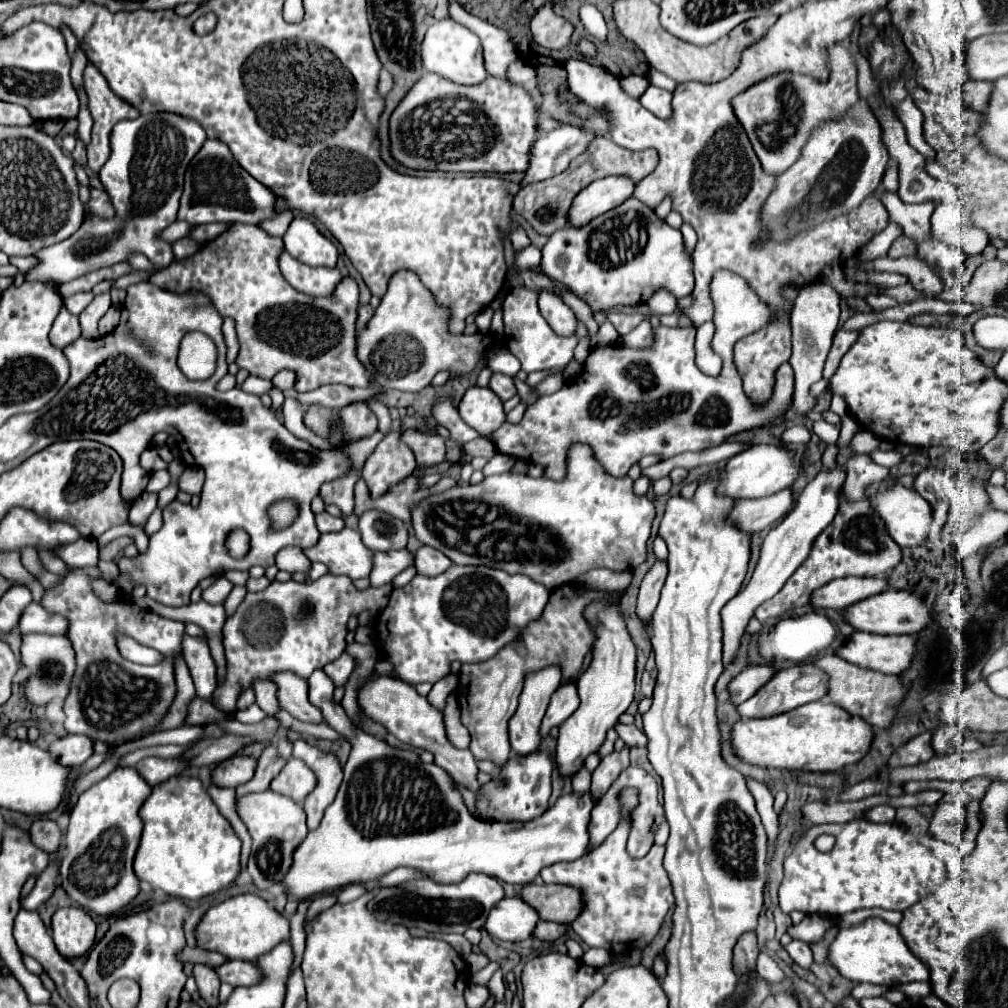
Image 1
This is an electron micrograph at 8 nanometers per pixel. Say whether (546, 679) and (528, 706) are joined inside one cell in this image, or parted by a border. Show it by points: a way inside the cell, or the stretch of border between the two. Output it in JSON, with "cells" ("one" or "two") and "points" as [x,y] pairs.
{"cells":"one","points":[[537,694]]}

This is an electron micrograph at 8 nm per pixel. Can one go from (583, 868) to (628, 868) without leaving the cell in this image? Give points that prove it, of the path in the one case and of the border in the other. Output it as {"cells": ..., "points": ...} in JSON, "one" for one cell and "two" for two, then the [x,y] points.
{"cells":"one","points":[[611,862],[620,857]]}

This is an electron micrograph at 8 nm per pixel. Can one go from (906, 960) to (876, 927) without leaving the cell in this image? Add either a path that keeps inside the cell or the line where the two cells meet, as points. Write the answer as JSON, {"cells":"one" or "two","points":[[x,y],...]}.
{"cells":"one","points":[[883,944]]}

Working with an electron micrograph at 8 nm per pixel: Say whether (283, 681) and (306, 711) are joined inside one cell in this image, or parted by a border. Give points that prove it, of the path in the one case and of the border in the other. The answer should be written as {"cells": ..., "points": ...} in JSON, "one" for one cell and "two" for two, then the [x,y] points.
{"cells":"one","points":[[295,695]]}

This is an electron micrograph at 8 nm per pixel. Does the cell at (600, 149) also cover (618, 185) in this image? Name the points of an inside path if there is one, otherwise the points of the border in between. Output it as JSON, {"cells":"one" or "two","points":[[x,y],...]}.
{"cells":"two","points":[[570,225],[569,214],[573,200],[579,192],[582,192],[595,180],[607,176],[627,175],[638,183]]}

